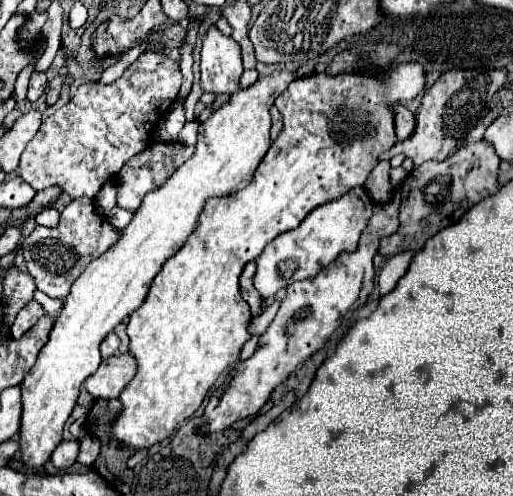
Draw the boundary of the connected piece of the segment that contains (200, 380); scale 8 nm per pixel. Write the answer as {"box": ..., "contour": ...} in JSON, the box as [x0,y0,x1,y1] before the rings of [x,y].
{"box":[112,63,424,449],"contour":[[[402,63],[386,71],[380,79],[354,73],[330,77],[326,73],[296,79],[278,95],[276,107],[282,113],[282,131],[260,161],[252,181],[226,197],[210,199],[200,215],[198,229],[186,245],[170,257],[158,277],[152,281],[146,301],[130,315],[128,335],[130,353],[136,357],[138,371],[120,393],[122,411],[112,421],[112,437],[132,449],[148,449],[170,437],[178,423],[186,421],[202,405],[208,389],[220,373],[240,359],[242,345],[250,339],[250,305],[240,297],[238,277],[248,261],[254,261],[262,249],[278,235],[296,229],[302,219],[318,205],[338,199],[354,187],[362,187],[378,163],[378,155],[396,143],[390,105],[414,99],[424,89],[424,71],[420,63]]]}

